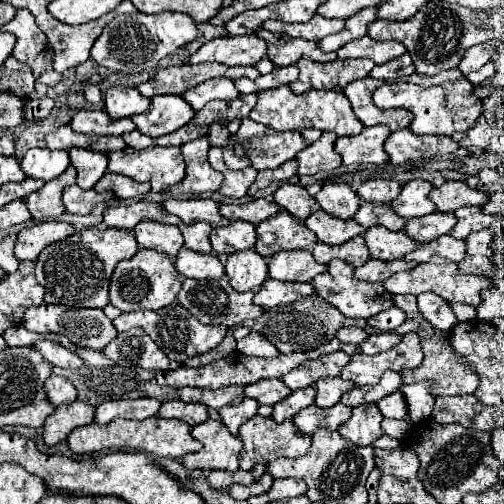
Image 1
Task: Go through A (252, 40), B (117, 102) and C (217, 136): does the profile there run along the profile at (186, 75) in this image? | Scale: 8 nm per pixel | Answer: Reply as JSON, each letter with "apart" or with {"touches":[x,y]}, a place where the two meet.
{"A":{"touches":[221,63]},"B":{"touches":[142,94]},"C":"apart"}

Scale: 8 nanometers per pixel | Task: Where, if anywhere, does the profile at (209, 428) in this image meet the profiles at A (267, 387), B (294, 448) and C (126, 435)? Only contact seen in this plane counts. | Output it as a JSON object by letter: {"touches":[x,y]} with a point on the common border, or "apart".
{"A":"apart","B":{"touches":[240,451]},"C":{"touches":[196,440]}}

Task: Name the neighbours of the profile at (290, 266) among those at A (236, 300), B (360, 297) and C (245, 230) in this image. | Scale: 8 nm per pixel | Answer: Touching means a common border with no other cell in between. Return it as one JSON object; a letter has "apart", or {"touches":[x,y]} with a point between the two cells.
{"A":"apart","B":{"touches":[321,273]},"C":"apart"}

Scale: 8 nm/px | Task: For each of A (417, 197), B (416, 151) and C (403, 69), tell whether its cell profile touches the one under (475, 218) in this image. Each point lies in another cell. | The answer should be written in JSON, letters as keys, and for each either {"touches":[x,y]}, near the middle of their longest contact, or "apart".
{"A":"apart","B":"apart","C":"apart"}

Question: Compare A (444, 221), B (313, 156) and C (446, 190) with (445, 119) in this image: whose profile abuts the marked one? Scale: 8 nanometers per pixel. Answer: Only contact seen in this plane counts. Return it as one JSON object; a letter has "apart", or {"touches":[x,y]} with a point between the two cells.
{"A":"apart","B":"apart","C":"apart"}

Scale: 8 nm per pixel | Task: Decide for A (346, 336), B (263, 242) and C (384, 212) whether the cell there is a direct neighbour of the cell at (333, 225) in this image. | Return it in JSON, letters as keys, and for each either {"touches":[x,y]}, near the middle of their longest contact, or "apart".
{"A":"apart","B":{"touches":[310,230]},"C":{"touches":[358,223]}}

